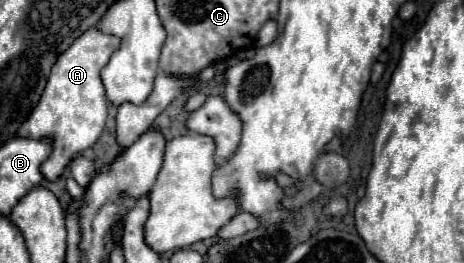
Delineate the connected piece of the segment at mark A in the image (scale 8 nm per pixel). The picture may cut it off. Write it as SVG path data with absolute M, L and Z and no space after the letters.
M97 28L87 30L87 34L79 36L67 52L63 52L47 80L43 98L19 128L19 136L47 140L53 138L53 154L41 166L41 172L47 180L55 180L61 176L63 168L83 150L91 148L101 136L107 120L107 100L105 90L101 86L99 72L109 62L111 54L119 48L121 40L117 36L105 34Z

